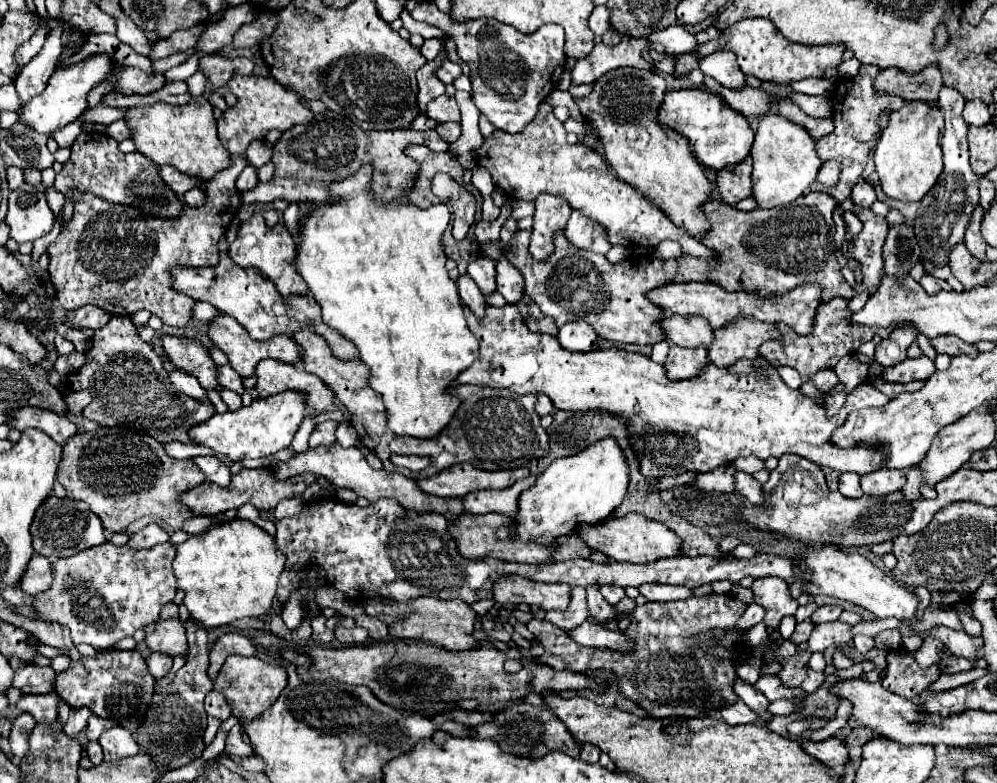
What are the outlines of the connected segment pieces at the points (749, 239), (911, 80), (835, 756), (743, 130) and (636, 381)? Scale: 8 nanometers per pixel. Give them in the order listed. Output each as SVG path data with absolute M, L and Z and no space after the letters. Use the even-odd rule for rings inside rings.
M810 192L790 206L770 210L756 208L750 212L742 212L718 200L706 202L704 212L712 222L712 230L700 242L718 254L718 262L708 274L710 280L726 290L746 290L764 300L780 298L798 284L814 280L822 286L822 302L830 302L834 296L854 298L856 290L842 278L834 254L832 214L836 208L834 198L824 192Z
M928 66L916 76L908 76L900 70L882 70L874 80L874 90L878 94L900 96L904 100L928 100L936 102L942 88L942 76L936 66Z
M826 738L822 742L812 742L812 740L802 740L802 748L806 754L818 758L826 766L838 766L848 760L848 750L840 738Z
M670 90L658 110L658 120L664 126L670 126L678 134L686 136L696 160L716 172L742 162L754 142L754 132L744 116L726 106L722 98L704 90Z
M504 304L502 308L488 306L484 320L478 320L468 306L464 306L464 314L468 320L468 328L480 340L480 356L470 368L458 374L456 378L458 384L508 388L516 394L546 394L550 396L554 406L560 410L574 410L574 412L608 410L608 412L622 414L630 424L630 430L628 430L630 442L632 442L634 452L640 458L640 472L648 478L676 476L676 474L682 474L684 470L710 472L718 466L732 464L736 458L742 458L742 456L756 456L756 458L766 460L770 456L782 456L786 452L808 458L814 464L818 464L822 470L836 470L836 472L852 470L852 472L858 472L860 476L880 470L886 464L886 446L882 444L854 444L850 448L840 448L840 446L834 446L834 442L830 442L834 430L846 422L848 414L854 408L884 406L888 402L888 396L878 392L868 382L852 390L842 410L834 414L832 418L828 418L826 406L802 394L800 388L792 390L790 386L786 386L782 378L778 376L776 368L766 363L758 365L743 358L730 368L718 368L712 362L708 362L704 372L696 378L670 380L664 374L664 366L652 362L648 356L626 352L622 348L570 352L562 348L554 336L528 330L528 326L522 322L522 314L518 312L514 304Z

